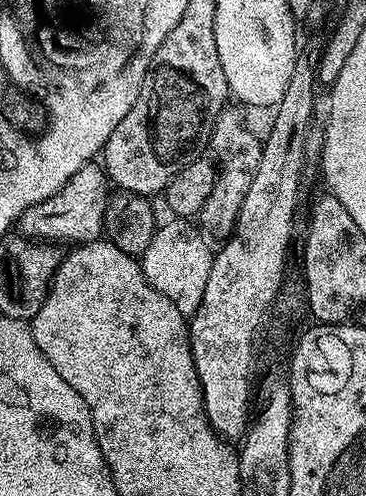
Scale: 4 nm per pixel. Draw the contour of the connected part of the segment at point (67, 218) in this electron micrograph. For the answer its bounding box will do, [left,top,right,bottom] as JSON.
[18,165,110,245]

